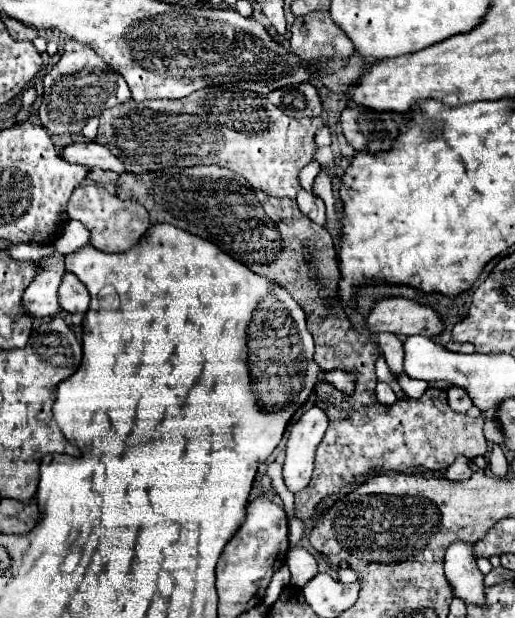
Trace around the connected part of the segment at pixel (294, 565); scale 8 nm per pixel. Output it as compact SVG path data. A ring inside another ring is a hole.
M295 545L287 553L287 567L291 569L291 583L301 587L305 585L311 577L317 575L317 561L315 557L303 549L301 545Z

